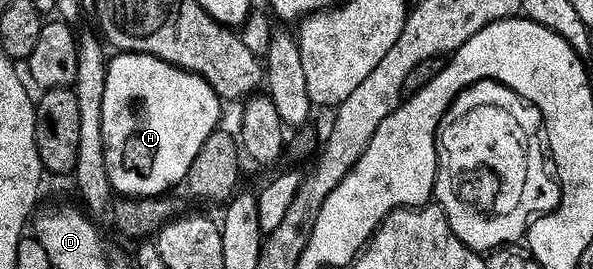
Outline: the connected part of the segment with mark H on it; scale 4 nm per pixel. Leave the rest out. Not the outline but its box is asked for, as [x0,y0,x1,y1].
[102,53,223,197]

